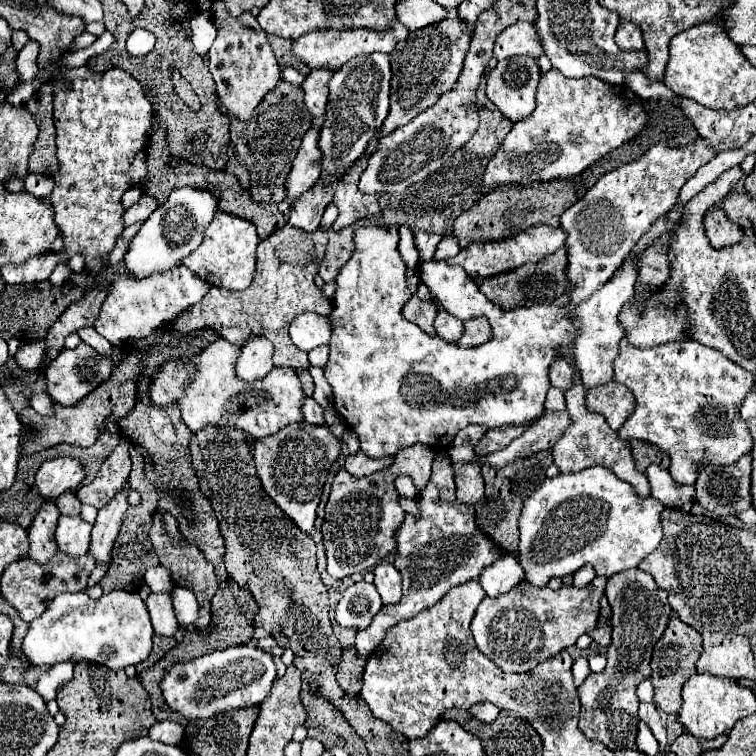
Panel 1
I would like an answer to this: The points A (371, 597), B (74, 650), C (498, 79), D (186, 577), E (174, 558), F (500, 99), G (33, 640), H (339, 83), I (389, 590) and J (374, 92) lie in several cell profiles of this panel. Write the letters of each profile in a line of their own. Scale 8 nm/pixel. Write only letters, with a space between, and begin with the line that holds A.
A
B G
C F
D E
H J
I

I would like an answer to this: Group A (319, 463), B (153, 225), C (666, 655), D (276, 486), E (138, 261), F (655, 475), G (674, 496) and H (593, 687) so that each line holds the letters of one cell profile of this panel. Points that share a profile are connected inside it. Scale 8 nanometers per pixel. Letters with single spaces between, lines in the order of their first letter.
A D
B E
C
F G
H

